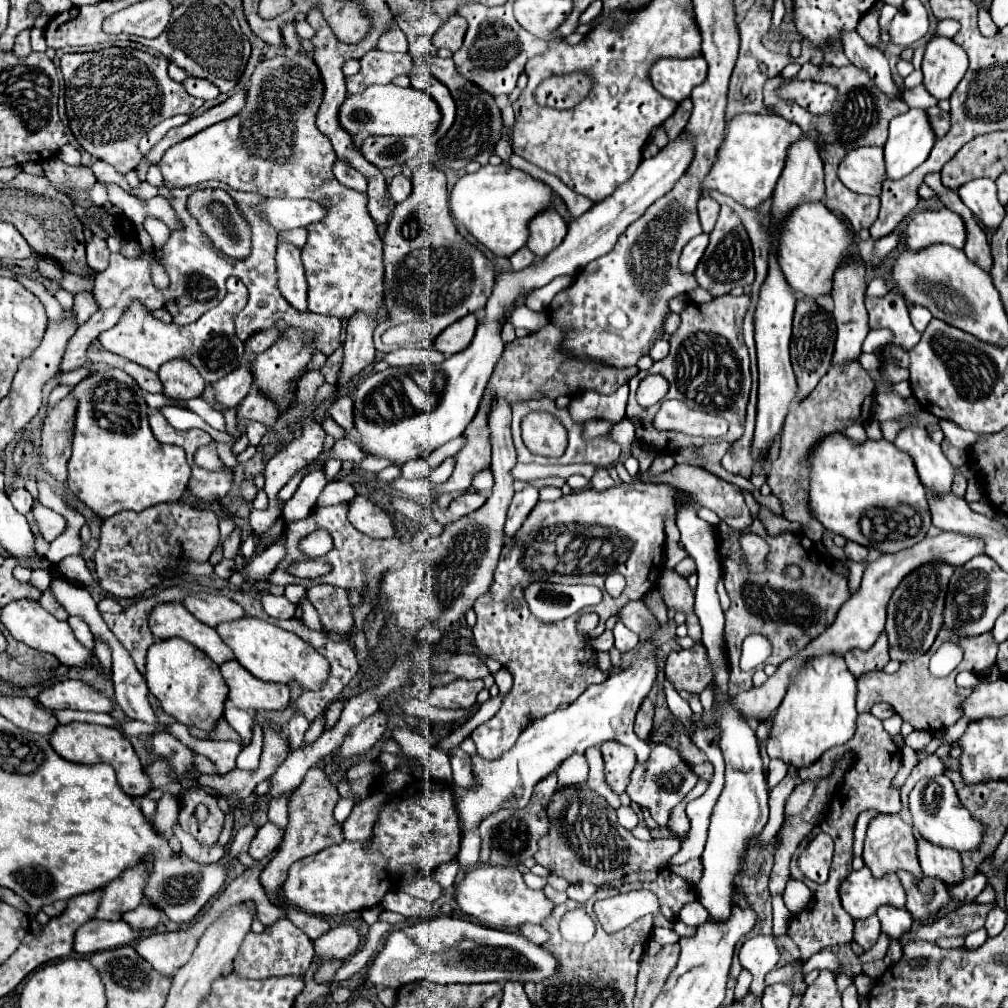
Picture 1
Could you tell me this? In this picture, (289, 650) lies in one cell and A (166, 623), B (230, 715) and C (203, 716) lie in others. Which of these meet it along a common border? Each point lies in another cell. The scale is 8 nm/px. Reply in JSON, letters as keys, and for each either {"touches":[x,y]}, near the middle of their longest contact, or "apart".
{"A":{"touches":[225,643]},"B":"apart","C":"apart"}

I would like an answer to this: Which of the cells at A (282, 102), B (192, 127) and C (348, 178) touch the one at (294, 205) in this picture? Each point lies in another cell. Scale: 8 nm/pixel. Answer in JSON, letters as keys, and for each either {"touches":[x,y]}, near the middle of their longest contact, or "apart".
{"A":{"touches":[305,198]},"B":"apart","C":"apart"}

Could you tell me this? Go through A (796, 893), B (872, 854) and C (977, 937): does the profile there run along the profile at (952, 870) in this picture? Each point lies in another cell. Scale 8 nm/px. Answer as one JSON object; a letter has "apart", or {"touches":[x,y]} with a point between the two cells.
{"A":"apart","B":{"touches":[916,855]},"C":"apart"}

